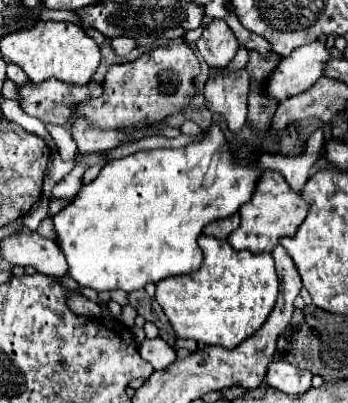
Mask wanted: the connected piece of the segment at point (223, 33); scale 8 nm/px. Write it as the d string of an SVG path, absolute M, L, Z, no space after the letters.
M213 20L197 40L197 50L209 66L225 68L239 50L237 38L223 20Z

